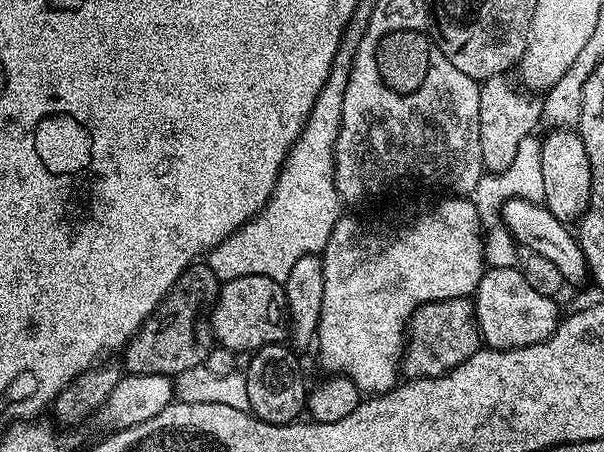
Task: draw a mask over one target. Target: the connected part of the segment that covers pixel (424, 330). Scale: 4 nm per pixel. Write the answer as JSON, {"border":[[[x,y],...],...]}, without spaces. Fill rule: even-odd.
{"border":[[[449,298],[444,301],[429,302],[416,310],[408,323],[408,337],[405,339],[405,353],[401,369],[407,379],[435,378],[446,374],[452,368],[464,364],[483,345],[482,333],[478,330],[474,303],[470,298]]]}

